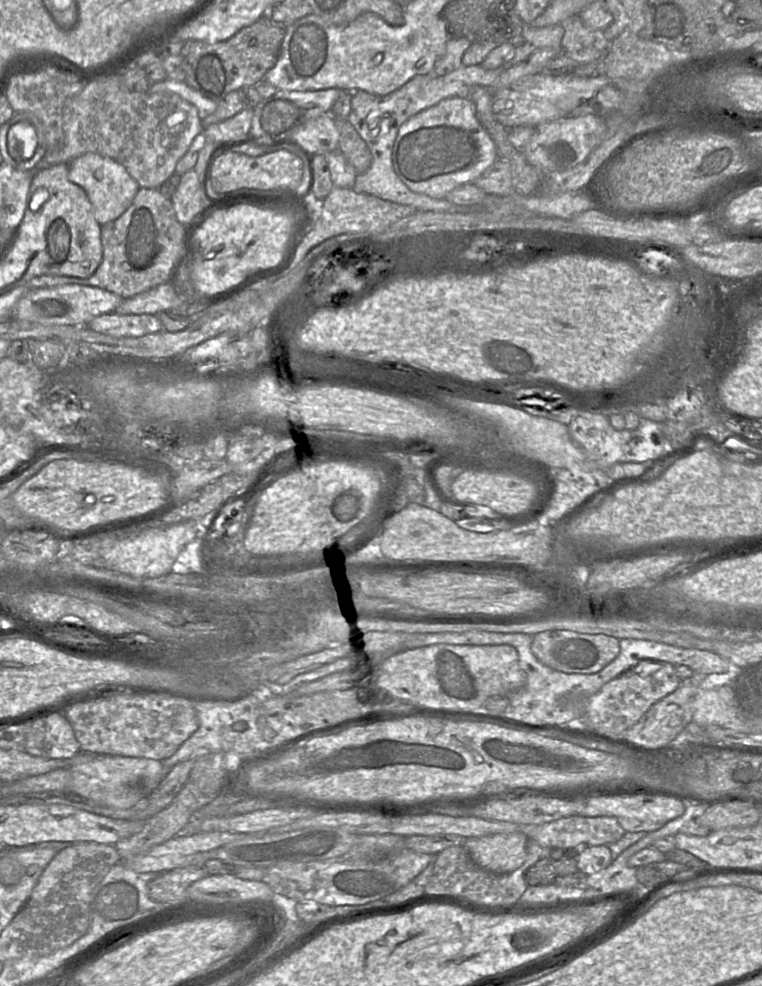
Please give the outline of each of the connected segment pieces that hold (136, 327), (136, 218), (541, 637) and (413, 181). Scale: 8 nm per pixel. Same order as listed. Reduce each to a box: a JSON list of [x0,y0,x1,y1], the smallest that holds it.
[[88,312,164,337],[52,188,193,298],[531,630,620,674],[392,98,498,199]]

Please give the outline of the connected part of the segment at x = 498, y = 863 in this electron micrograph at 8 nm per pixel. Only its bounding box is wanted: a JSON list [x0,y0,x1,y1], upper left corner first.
[463,832,528,875]

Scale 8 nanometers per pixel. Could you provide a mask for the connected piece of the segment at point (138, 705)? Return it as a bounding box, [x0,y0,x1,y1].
[65,693,198,761]

